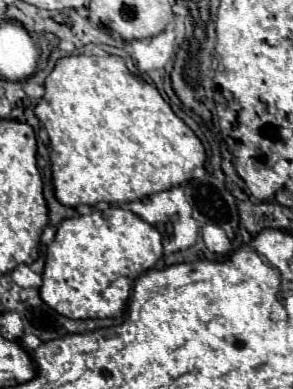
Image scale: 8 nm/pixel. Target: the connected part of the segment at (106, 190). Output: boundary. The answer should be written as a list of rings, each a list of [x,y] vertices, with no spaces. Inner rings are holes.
[[[72,55],[72,57],[64,57],[56,63],[54,71],[46,77],[44,83],[44,95],[40,99],[40,103],[34,109],[36,117],[40,119],[40,123],[44,125],[44,129],[48,131],[50,137],[50,145],[52,145],[52,153],[50,153],[50,161],[52,161],[52,181],[54,181],[54,189],[56,189],[56,199],[62,205],[68,207],[76,207],[76,205],[96,205],[98,201],[106,201],[106,203],[114,203],[114,205],[122,205],[122,203],[130,203],[136,201],[140,197],[146,195],[154,195],[166,189],[172,189],[184,181],[192,179],[194,169],[204,165],[206,159],[206,151],[204,145],[200,143],[200,139],[194,135],[194,131],[180,119],[174,115],[174,111],[170,109],[170,105],[162,99],[162,95],[158,93],[158,89],[150,83],[146,83],[142,77],[134,75],[128,71],[126,63],[122,57],[116,55],[108,55],[108,57],[96,57],[96,55]]]

